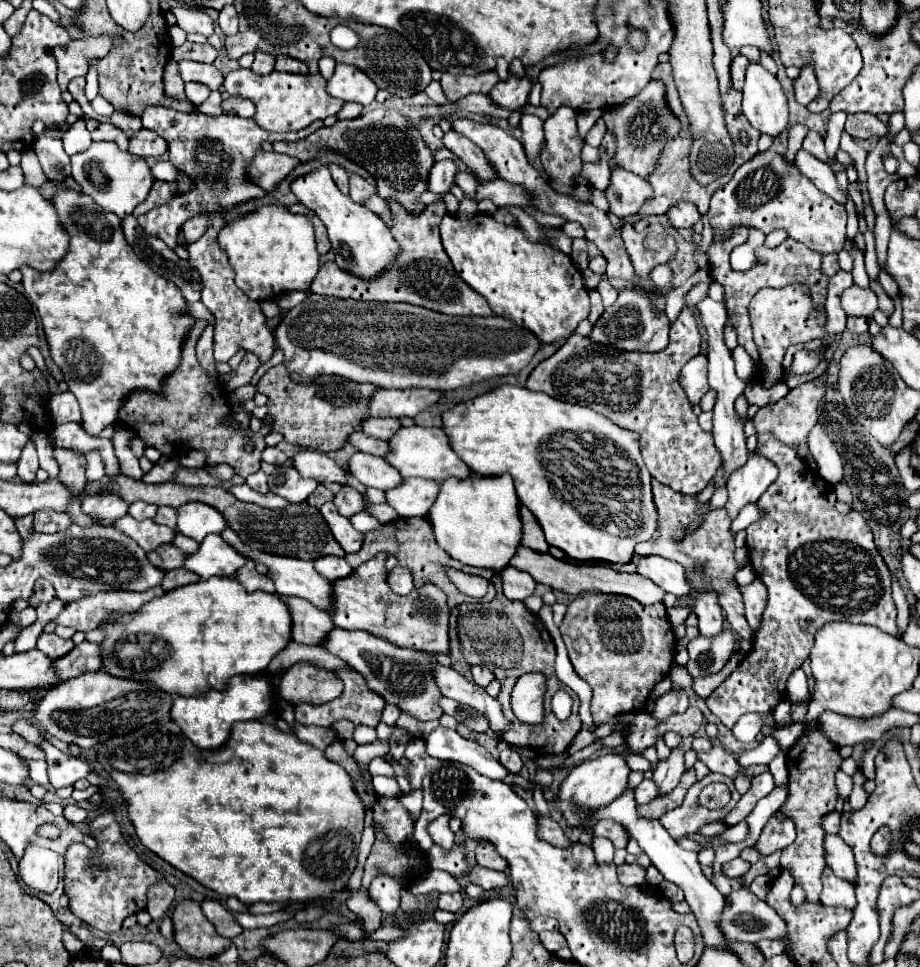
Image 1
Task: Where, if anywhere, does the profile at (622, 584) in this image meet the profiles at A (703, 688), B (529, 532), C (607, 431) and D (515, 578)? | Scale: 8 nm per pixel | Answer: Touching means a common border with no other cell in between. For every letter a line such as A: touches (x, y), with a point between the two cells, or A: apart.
A: apart
B: touches (533, 549)
C: touches (599, 562)
D: touches (524, 571)

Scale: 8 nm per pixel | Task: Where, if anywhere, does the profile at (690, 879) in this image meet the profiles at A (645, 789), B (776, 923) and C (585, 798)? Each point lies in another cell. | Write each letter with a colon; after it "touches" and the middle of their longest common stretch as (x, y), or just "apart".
A: touches (634, 797)
B: touches (719, 921)
C: touches (591, 809)

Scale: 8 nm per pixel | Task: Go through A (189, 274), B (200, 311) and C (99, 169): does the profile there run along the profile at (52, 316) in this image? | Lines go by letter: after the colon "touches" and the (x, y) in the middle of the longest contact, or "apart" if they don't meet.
A: touches (149, 265)
B: touches (189, 313)
C: touches (100, 205)

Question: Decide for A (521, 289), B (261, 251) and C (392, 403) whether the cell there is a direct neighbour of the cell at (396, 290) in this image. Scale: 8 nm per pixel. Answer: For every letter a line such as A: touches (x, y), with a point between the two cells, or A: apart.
A: touches (456, 271)
B: touches (314, 277)
C: apart

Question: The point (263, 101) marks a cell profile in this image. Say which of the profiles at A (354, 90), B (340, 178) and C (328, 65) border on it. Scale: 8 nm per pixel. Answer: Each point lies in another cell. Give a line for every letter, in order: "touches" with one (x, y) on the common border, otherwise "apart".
A: touches (331, 95)
B: apart
C: touches (323, 76)

